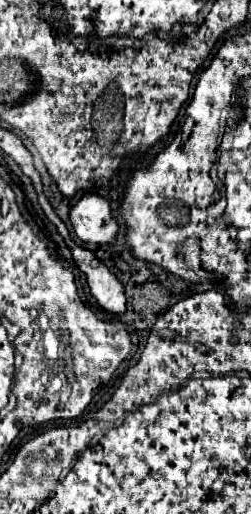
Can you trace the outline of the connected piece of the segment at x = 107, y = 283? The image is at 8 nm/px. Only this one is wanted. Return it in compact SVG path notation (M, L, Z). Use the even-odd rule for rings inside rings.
M71 244L71 250L73 250L75 264L87 276L87 284L91 288L93 298L107 312L123 314L125 312L125 292L117 276L101 260L97 260L91 250L77 246L77 244Z

